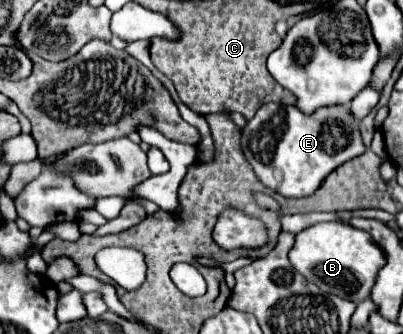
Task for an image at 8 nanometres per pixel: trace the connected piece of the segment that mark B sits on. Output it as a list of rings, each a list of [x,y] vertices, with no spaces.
[[[321,222],[297,234],[295,246],[289,252],[291,264],[317,284],[323,292],[335,292],[353,302],[363,302],[371,296],[377,272],[385,266],[385,254],[375,244],[369,232],[351,228],[343,222]]]

